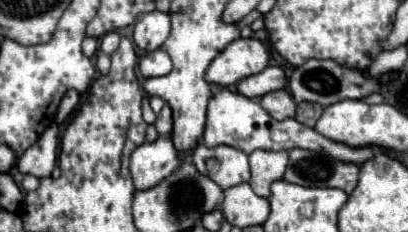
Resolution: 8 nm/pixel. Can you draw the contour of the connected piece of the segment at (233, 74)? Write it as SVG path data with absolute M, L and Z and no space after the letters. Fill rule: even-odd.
M237 38L207 68L205 78L211 84L231 86L239 80L263 72L269 64L267 45L257 38Z

